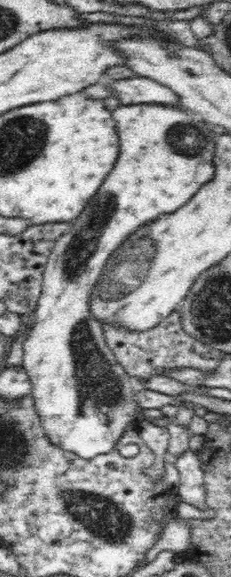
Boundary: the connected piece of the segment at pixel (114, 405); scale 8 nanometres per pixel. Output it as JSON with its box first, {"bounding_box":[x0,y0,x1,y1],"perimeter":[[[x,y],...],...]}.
{"bounding_box":[23,102,215,460],"perimeter":[[[143,102],[138,105],[120,105],[118,109],[114,109],[114,121],[116,121],[116,129],[118,129],[118,135],[120,135],[120,155],[118,155],[118,161],[110,173],[110,177],[106,177],[106,185],[102,185],[102,193],[98,193],[98,197],[94,197],[94,201],[90,199],[88,207],[84,209],[84,213],[77,220],[70,222],[70,229],[64,233],[56,244],[54,244],[53,251],[50,252],[49,259],[43,273],[43,287],[38,298],[37,305],[33,313],[35,314],[36,322],[31,327],[31,330],[27,333],[27,338],[23,342],[23,368],[27,371],[28,377],[31,383],[31,396],[36,401],[36,410],[41,417],[42,427],[45,427],[46,435],[49,435],[49,439],[53,441],[54,446],[60,446],[65,451],[78,455],[78,458],[82,460],[90,460],[97,456],[104,454],[110,454],[117,442],[122,438],[124,431],[131,422],[140,422],[144,418],[149,417],[149,413],[140,407],[134,400],[134,393],[138,388],[133,378],[127,373],[127,371],[118,363],[115,359],[115,355],[108,347],[106,340],[104,339],[102,322],[98,321],[93,316],[92,308],[90,308],[90,301],[92,299],[92,293],[94,287],[97,285],[98,278],[100,277],[102,268],[106,265],[108,258],[122,245],[122,241],[134,233],[136,229],[145,224],[155,221],[163,214],[175,213],[176,209],[180,209],[188,199],[190,199],[197,191],[204,185],[204,183],[210,181],[212,175],[215,173],[214,164],[211,163],[210,155],[210,127],[200,117],[200,115],[194,115],[180,106],[176,105],[162,105],[161,102]]]}

